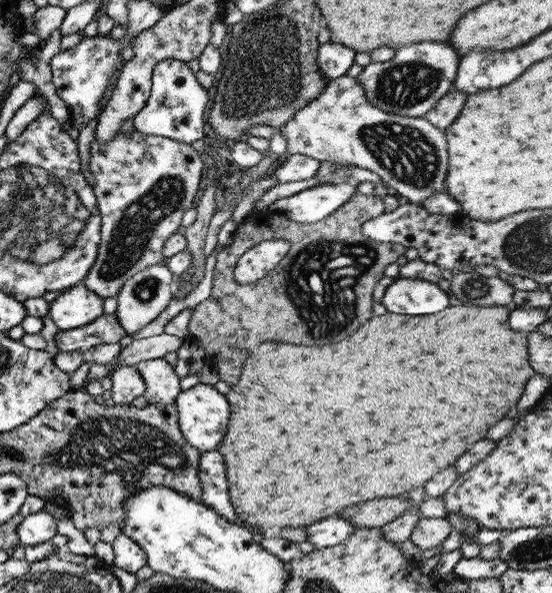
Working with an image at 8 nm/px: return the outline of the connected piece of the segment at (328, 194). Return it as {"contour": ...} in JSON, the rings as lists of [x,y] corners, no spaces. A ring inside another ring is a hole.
{"contour":[[[357,182],[321,184],[281,198],[273,202],[269,209],[287,216],[287,219],[294,222],[310,224],[325,219],[355,195],[357,195]]]}

